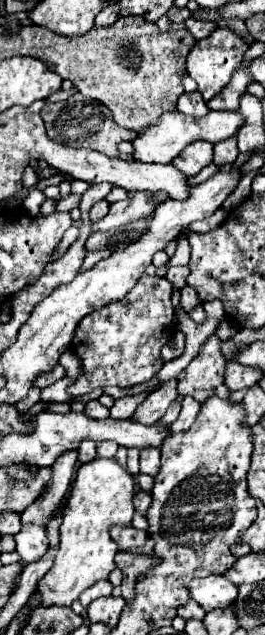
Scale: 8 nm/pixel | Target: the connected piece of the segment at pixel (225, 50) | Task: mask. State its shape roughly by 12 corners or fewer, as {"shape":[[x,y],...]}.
{"shape":[[216,29],[188,53],[204,101],[226,87],[248,45]]}

